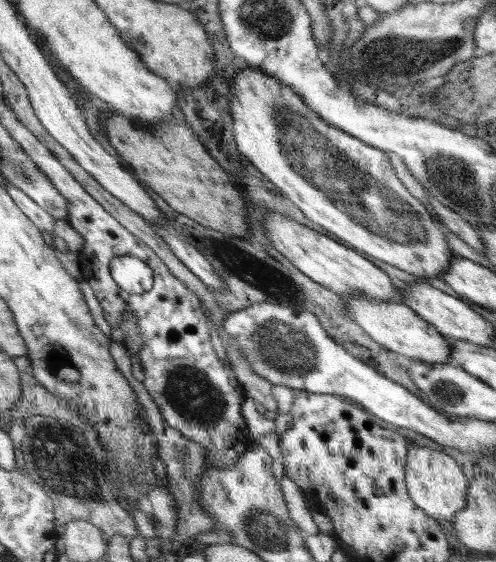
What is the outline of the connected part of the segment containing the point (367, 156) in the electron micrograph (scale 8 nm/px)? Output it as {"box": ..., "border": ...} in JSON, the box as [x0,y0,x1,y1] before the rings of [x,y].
{"box":[230,65,452,279],"border":[[[242,65],[230,85],[238,150],[311,221],[351,247],[421,279],[441,278],[452,258],[446,235],[403,186],[383,150],[329,126],[278,79]]]}

